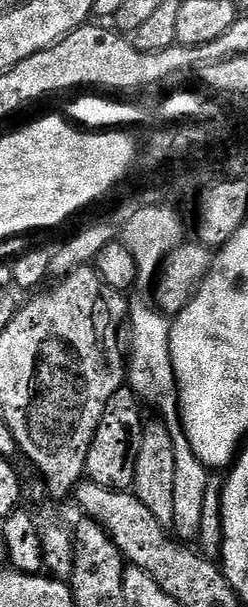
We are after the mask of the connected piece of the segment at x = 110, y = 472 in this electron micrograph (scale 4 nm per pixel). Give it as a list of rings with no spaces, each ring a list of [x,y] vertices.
[[[122,387],[111,395],[105,404],[105,414],[93,436],[87,451],[85,477],[108,489],[128,490],[135,479],[135,465],[139,459],[139,447],[143,443],[146,422],[141,421],[142,402],[129,387]]]

